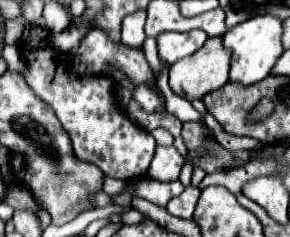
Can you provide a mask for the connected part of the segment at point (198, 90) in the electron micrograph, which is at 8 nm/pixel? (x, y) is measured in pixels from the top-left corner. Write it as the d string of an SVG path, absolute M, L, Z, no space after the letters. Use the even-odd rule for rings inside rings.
M209 37L199 53L177 61L169 69L169 87L173 93L193 101L203 93L219 89L227 83L231 65L231 49L223 49L221 37Z

